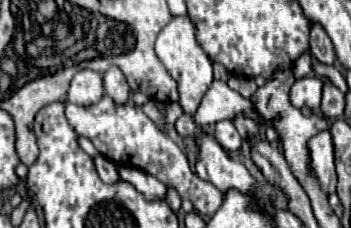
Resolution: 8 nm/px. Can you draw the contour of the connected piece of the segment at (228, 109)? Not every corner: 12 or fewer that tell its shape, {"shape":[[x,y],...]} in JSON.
{"shape":[[215,80],[203,96],[199,126],[249,116],[269,126],[251,100]]}

